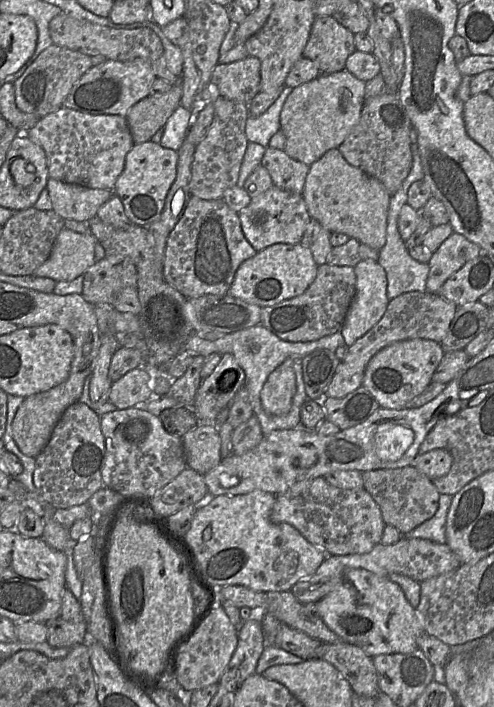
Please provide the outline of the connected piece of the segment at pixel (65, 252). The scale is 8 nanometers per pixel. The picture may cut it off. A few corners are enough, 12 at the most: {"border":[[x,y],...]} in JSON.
{"border":[[63,228],[32,275],[58,281],[82,276],[95,260],[90,232]]}

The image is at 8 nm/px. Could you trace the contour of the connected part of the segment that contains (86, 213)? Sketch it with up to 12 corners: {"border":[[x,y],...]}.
{"border":[[49,177],[46,189],[60,217],[88,222],[113,190]]}

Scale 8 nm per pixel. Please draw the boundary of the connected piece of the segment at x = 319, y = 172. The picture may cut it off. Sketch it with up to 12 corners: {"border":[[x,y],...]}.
{"border":[[338,149],[310,165],[311,218],[376,250],[391,195]]}

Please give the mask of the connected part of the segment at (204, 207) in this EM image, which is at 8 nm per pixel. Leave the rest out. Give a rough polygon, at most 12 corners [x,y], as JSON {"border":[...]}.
{"border":[[191,196],[164,279],[186,298],[225,295],[257,251],[223,199]]}

